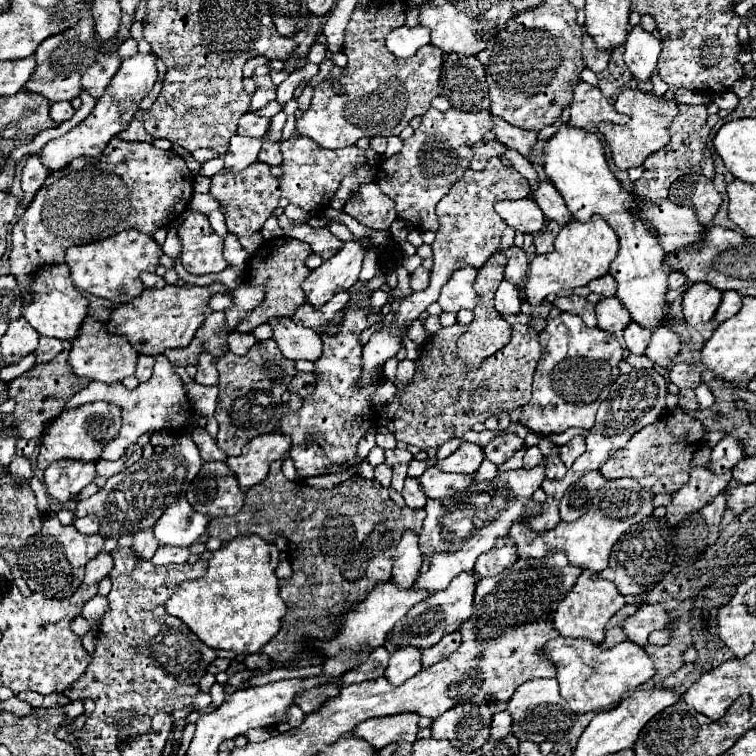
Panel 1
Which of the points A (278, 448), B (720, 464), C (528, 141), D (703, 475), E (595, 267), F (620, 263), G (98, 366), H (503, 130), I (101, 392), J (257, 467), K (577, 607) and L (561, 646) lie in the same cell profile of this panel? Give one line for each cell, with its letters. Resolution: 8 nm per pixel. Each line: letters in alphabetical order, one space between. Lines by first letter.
A J
B
C H
D
E
F
G
I
K
L

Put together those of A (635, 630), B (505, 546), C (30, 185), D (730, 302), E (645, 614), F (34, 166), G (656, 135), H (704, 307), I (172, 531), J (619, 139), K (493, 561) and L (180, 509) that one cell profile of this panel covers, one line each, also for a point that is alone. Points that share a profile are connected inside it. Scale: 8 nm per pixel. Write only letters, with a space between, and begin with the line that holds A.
A E
B K
C F
D
G J
H
I L

